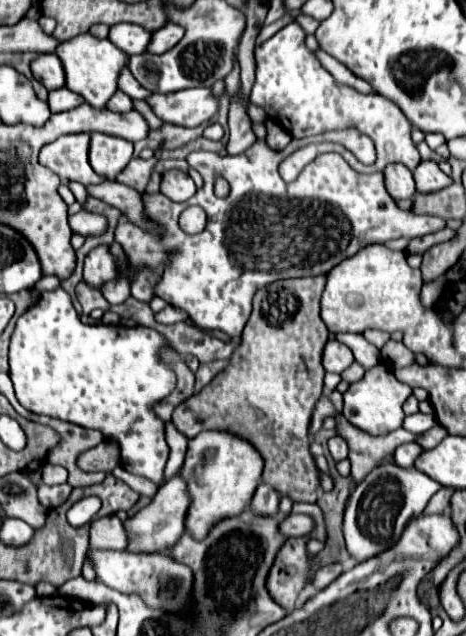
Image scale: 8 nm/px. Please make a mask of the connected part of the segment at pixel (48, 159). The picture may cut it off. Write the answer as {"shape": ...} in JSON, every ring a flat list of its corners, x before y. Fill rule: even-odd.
{"shape":[[69,134,61,136,55,142,49,142,41,148,39,162,53,170,63,184,69,180,77,180,83,186,103,182,99,174,93,172,87,154,89,154,89,134]]}

